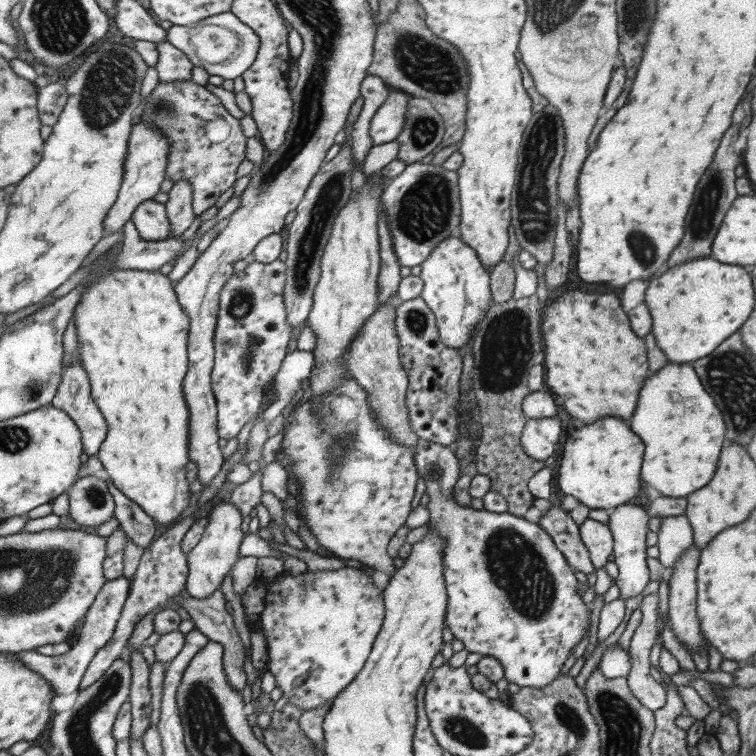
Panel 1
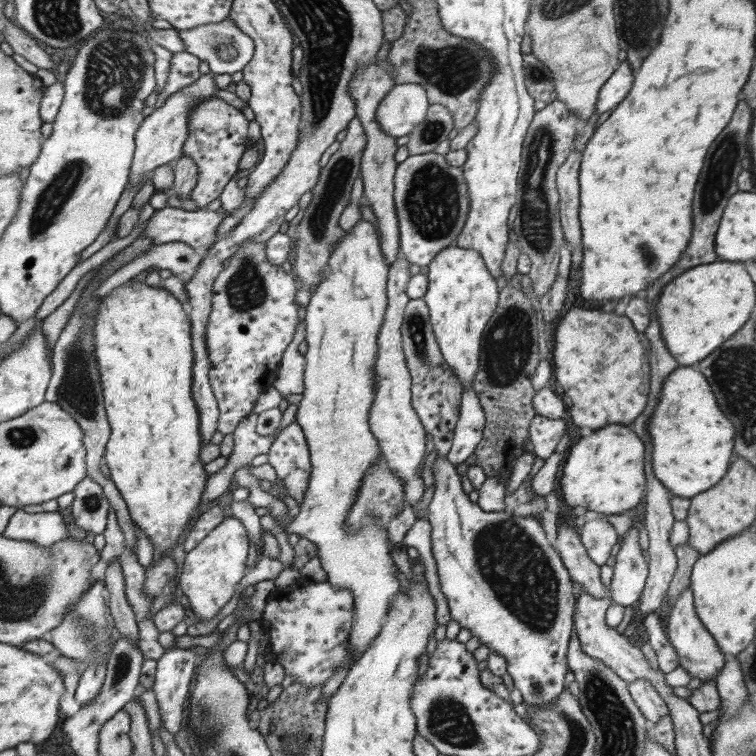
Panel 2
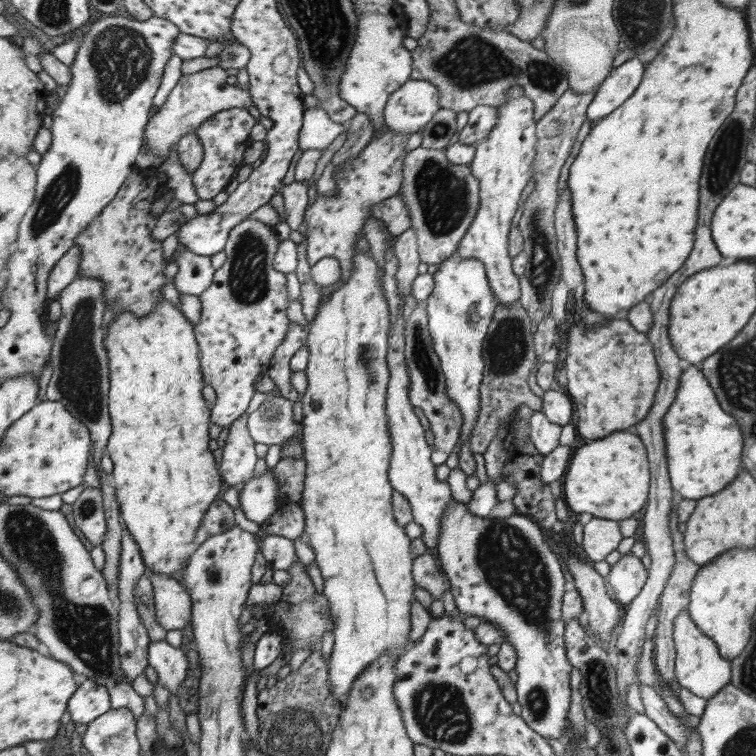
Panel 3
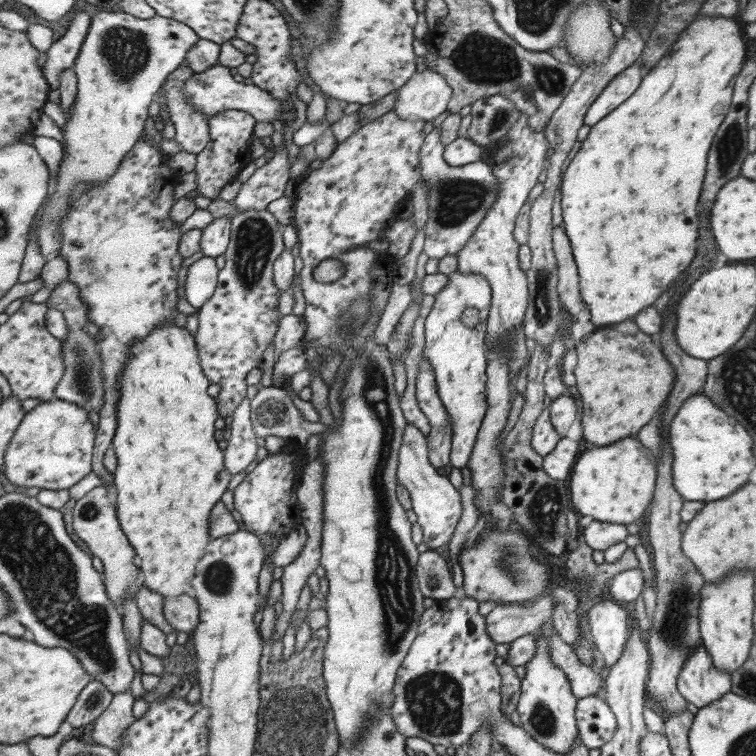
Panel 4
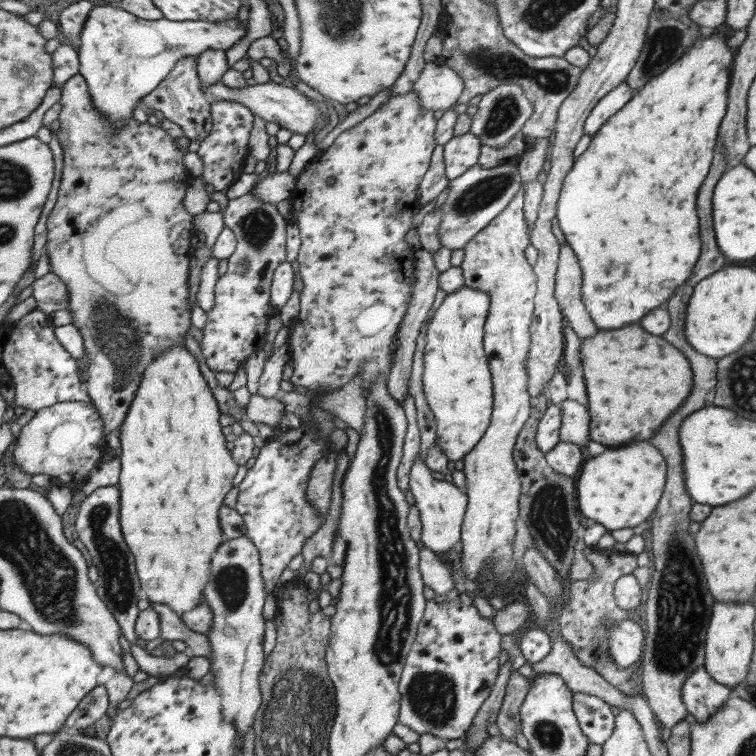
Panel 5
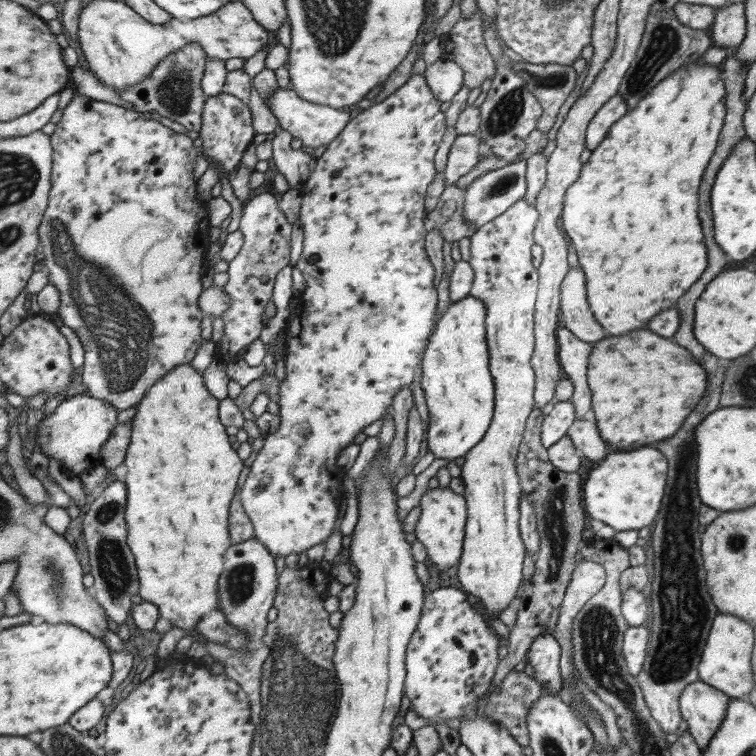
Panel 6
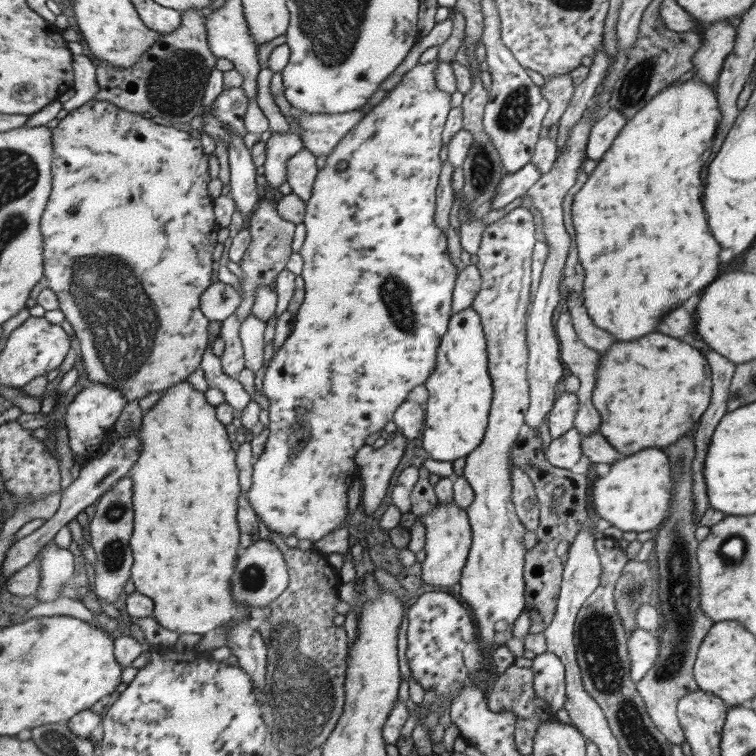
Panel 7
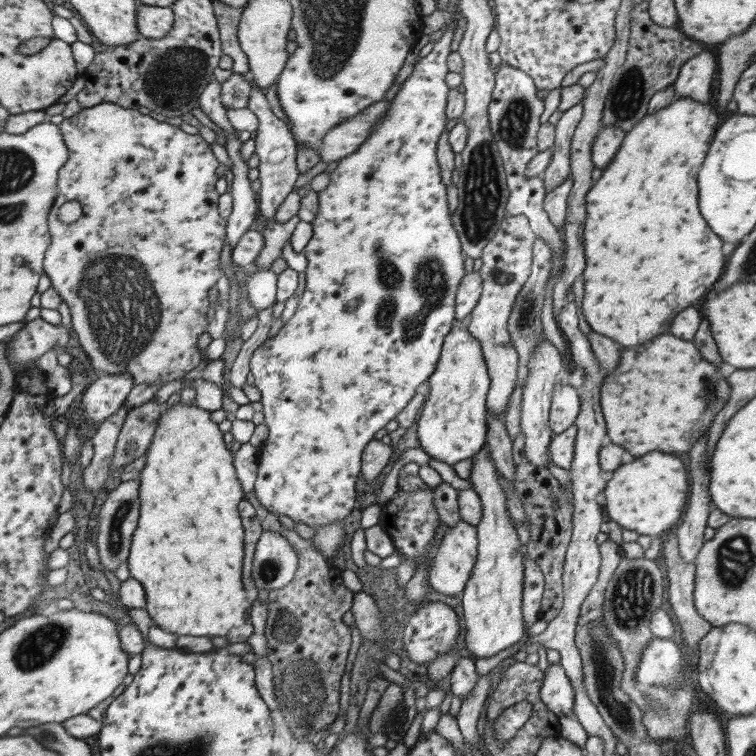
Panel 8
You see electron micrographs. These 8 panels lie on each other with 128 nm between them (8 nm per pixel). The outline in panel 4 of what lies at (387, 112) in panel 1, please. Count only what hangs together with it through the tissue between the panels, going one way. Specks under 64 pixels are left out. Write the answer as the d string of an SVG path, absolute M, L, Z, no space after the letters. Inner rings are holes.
M423 70L415 72L404 86L399 88L393 111L406 121L430 122L447 111L451 88L439 72Z

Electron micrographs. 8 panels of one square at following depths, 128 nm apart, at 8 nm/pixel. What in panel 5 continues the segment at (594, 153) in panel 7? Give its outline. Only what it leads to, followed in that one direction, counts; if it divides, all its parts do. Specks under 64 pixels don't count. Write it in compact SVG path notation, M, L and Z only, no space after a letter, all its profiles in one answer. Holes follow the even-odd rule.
M622 81L620 85L605 97L602 97L597 105L590 111L583 128L586 135L590 137L596 136L598 130L602 128L602 124L610 118L610 115L616 114L624 104L632 98L633 90L626 81Z

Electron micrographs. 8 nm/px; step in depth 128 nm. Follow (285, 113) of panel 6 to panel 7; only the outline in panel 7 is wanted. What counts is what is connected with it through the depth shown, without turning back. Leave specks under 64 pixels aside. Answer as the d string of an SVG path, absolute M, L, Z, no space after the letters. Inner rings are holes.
M292 108L298 119L300 131L296 134L303 141L303 148L315 157L332 156L334 148L346 138L350 130L364 118L362 111L350 111L340 114L306 114Z

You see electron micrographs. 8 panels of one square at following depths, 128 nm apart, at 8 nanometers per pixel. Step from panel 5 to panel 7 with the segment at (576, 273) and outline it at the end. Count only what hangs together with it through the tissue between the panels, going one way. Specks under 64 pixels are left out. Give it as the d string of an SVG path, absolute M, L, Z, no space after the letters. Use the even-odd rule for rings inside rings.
M575 291L569 292L567 299L567 307L571 316L571 323L578 335L578 338L590 348L598 350L600 354L616 342L616 338L612 334L608 334L606 330L600 330L593 320L588 316L587 308L584 306L583 295L579 295Z

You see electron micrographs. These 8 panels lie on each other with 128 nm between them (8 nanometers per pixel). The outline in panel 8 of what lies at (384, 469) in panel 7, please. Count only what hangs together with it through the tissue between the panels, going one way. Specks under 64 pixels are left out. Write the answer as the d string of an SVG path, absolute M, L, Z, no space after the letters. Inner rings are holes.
M372 440L367 444L361 456L361 474L366 482L378 484L380 474L390 464L395 449L382 441Z

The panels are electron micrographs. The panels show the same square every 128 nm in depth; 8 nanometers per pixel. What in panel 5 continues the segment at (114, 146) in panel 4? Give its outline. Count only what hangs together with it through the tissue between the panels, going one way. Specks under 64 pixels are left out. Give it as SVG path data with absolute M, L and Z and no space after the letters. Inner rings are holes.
M115 4L95 6L88 15L80 35L79 73L87 82L91 101L98 112L110 122L114 129L133 118L133 110L141 98L150 94L167 77L175 63L185 56L199 55L205 50L223 50L226 52L246 34L247 27L238 19L229 18L220 22L208 21L172 21L166 17L160 20L144 20Z

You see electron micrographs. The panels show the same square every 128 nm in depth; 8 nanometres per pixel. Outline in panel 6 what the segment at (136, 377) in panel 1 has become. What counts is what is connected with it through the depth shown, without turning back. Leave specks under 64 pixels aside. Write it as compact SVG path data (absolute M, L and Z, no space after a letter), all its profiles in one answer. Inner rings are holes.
M180 365L176 369L169 370L169 373L166 373L159 381L154 382L152 388L144 393L144 398L136 406L136 413L131 419L130 442L123 461L127 468L126 476L124 476L127 488L125 510L127 543L137 564L139 595L144 601L154 604L159 609L160 617L168 618L176 628L180 629L194 630L206 614L210 614L212 610L220 609L218 579L224 570L226 551L232 545L229 535L229 504L235 497L234 490L236 490L236 485L240 480L240 471L243 469L244 462L238 456L237 451L232 448L232 443L228 441L229 435L226 433L225 426L220 422L219 402L206 388L203 374L197 372L191 365Z

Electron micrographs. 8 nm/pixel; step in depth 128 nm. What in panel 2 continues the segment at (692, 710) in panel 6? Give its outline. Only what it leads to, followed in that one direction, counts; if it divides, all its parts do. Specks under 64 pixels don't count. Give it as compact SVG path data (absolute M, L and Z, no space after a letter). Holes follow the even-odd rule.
M691 586L686 587L683 593L674 601L668 617L668 641L680 657L680 667L684 668L690 678L698 678L701 684L709 684L718 678L726 656L720 652L714 638L710 635L702 622L698 619L694 608L694 595Z

